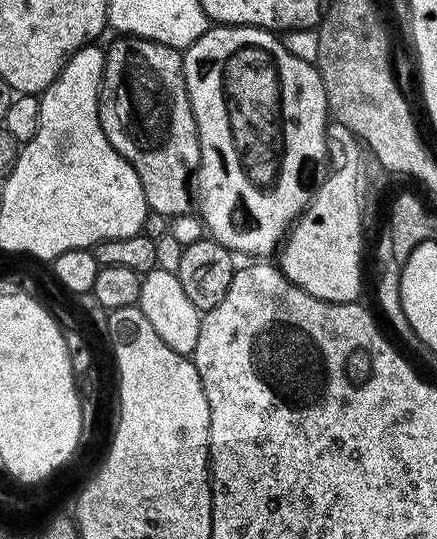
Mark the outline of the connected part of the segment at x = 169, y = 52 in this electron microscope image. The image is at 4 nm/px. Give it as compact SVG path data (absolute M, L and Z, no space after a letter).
M118 36L115 39L104 50L106 63L102 66L102 88L98 92L100 128L104 128L104 136L108 136L112 148L116 148L118 155L128 160L136 176L140 176L144 200L153 213L155 210L163 214L166 220L189 214L192 210L192 175L200 160L200 136L184 84L183 51L147 38Z

